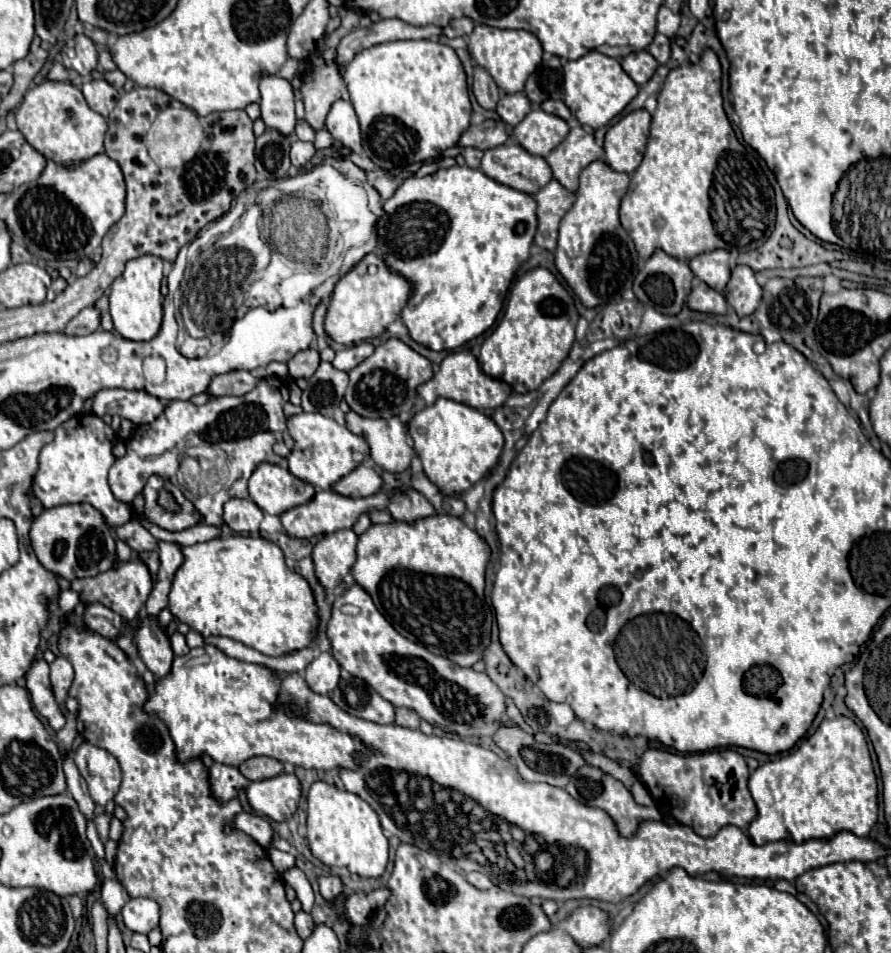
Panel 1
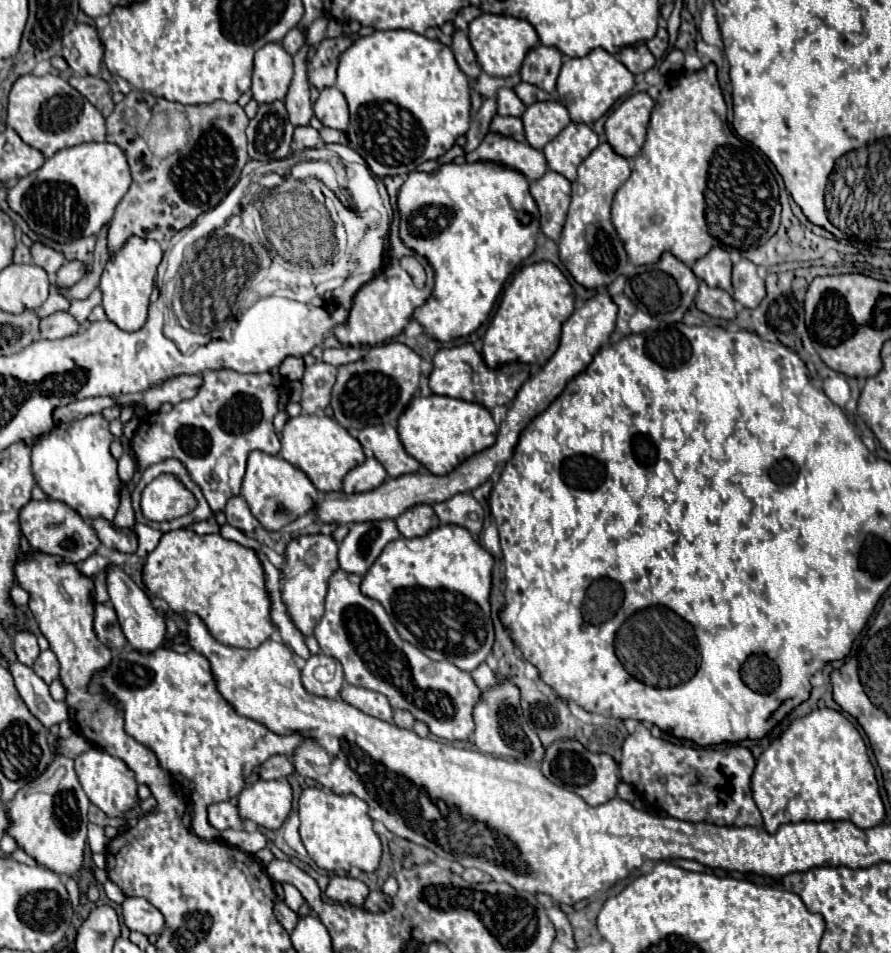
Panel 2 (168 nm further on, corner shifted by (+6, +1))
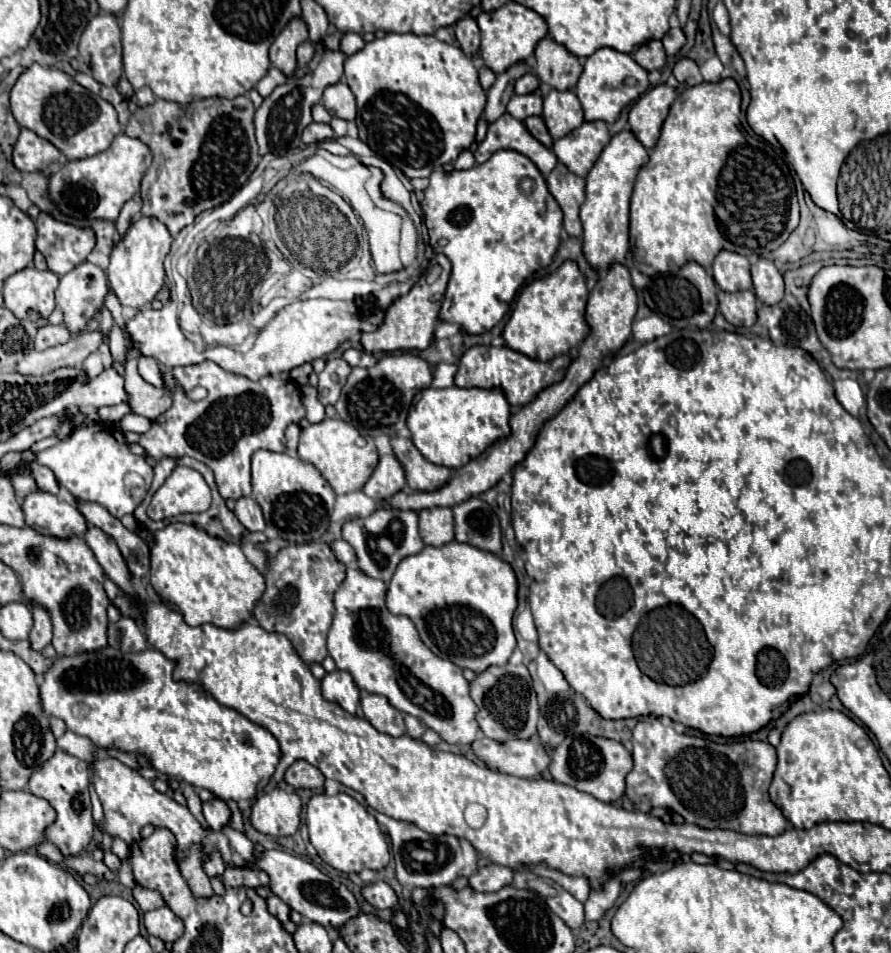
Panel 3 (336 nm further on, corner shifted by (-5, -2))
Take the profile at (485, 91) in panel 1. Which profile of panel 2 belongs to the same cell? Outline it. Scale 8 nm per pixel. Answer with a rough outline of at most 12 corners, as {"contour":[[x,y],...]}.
{"contour":[[454,30],[452,52],[460,70],[476,80],[480,66],[464,30]]}

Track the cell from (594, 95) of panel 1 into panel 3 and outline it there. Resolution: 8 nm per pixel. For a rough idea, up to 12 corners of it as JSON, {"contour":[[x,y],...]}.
{"contour":[[611,47],[583,63],[585,121],[613,123],[649,87],[647,71]]}

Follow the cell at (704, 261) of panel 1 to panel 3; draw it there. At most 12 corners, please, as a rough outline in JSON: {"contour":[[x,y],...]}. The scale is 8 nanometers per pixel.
{"contour":[[719,251],[713,279],[721,291],[747,291],[749,261]]}

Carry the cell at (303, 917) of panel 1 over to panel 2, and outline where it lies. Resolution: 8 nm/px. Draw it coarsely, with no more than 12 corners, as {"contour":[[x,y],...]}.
{"contour":[[284,902],[274,904],[274,916],[288,932],[298,924],[296,912]]}

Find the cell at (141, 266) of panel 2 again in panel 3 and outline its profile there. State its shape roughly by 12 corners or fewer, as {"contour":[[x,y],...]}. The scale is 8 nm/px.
{"contour":[[141,217],[115,243],[107,277],[121,305],[141,309],[165,281],[173,239]]}

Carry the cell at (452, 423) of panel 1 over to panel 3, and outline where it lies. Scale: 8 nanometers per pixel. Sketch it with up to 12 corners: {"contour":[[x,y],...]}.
{"contour":[[423,389],[407,427],[449,469],[511,433],[499,389]]}

